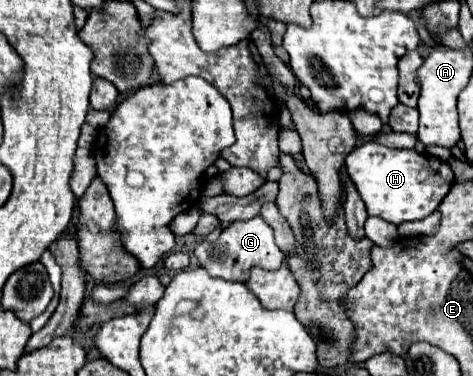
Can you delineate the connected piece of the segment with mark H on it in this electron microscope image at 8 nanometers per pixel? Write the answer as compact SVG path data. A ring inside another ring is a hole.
M375 141L355 147L349 153L345 167L367 213L393 225L429 217L449 193L455 179L449 164L434 156L419 155L415 149L391 149Z

